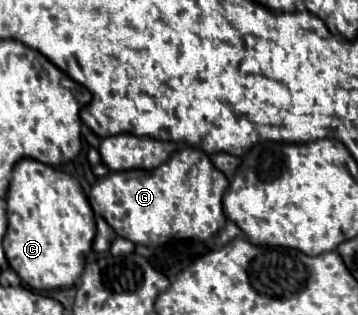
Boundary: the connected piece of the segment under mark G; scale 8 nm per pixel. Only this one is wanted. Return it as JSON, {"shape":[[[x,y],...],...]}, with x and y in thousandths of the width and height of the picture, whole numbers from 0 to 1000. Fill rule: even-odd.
{"shape":[[[553,470],[486,483],[430,540],[307,546],[257,590],[268,673],[324,730],[330,749],[402,781],[453,781],[475,762],[581,762],[626,711],[620,622],[637,597],[631,559]]]}

